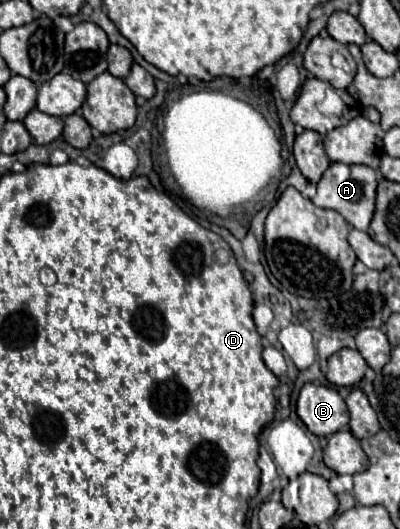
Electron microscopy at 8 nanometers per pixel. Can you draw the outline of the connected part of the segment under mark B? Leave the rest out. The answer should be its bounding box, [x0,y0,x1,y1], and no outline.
[296,384,348,436]

